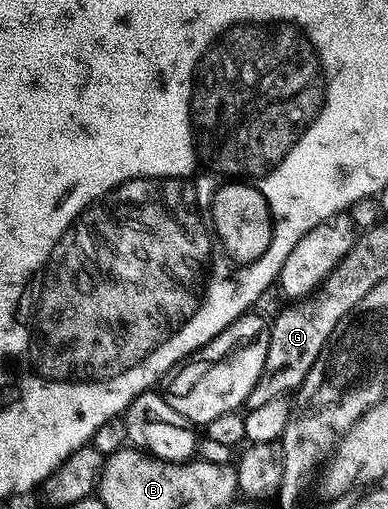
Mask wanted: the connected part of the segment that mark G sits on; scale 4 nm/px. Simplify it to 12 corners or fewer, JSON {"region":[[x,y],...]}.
{"region":[[351,285],[289,303],[248,408],[287,397],[348,315]]}

